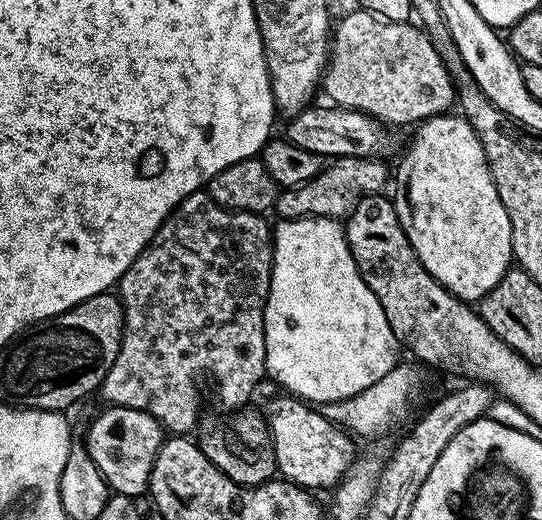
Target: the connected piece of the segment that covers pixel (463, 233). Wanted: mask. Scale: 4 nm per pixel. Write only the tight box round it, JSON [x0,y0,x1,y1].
[391,115,514,303]

